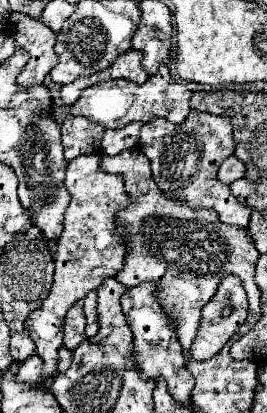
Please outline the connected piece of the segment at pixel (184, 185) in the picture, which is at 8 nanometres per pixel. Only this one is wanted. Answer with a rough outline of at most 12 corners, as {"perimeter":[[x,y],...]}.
{"perimeter":[[228,117],[154,119],[140,151],[166,197],[248,227],[216,179],[234,153]]}

